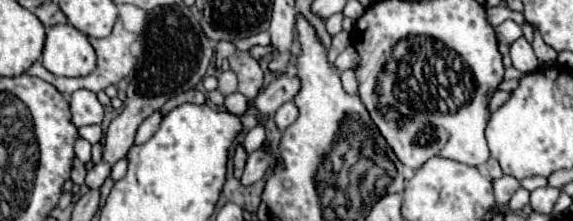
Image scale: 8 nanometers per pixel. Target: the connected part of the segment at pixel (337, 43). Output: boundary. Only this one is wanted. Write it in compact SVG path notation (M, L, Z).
M342 31L342 33L338 33L338 35L332 39L332 47L330 47L330 51L328 51L328 61L334 63L334 61L336 61L336 55L338 55L346 45L350 45L350 33L348 33L348 31Z

